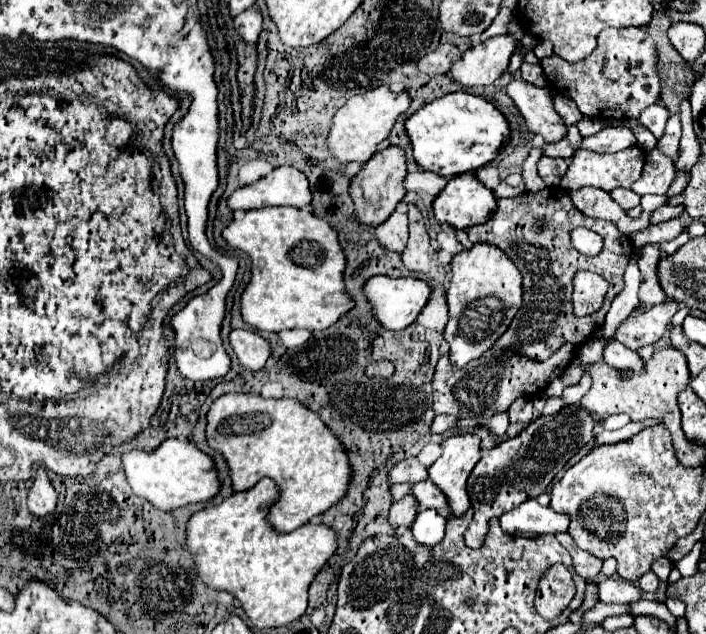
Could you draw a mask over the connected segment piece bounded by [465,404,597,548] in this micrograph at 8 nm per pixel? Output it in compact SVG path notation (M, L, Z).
M573 404L553 416L537 418L517 438L505 440L491 448L477 462L467 480L467 494L471 498L471 508L475 516L465 532L465 542L471 548L479 548L485 540L487 522L491 518L499 518L521 502L543 494L555 474L567 464L567 460L573 458L577 450L595 436L595 426L597 422L589 416L589 412Z

